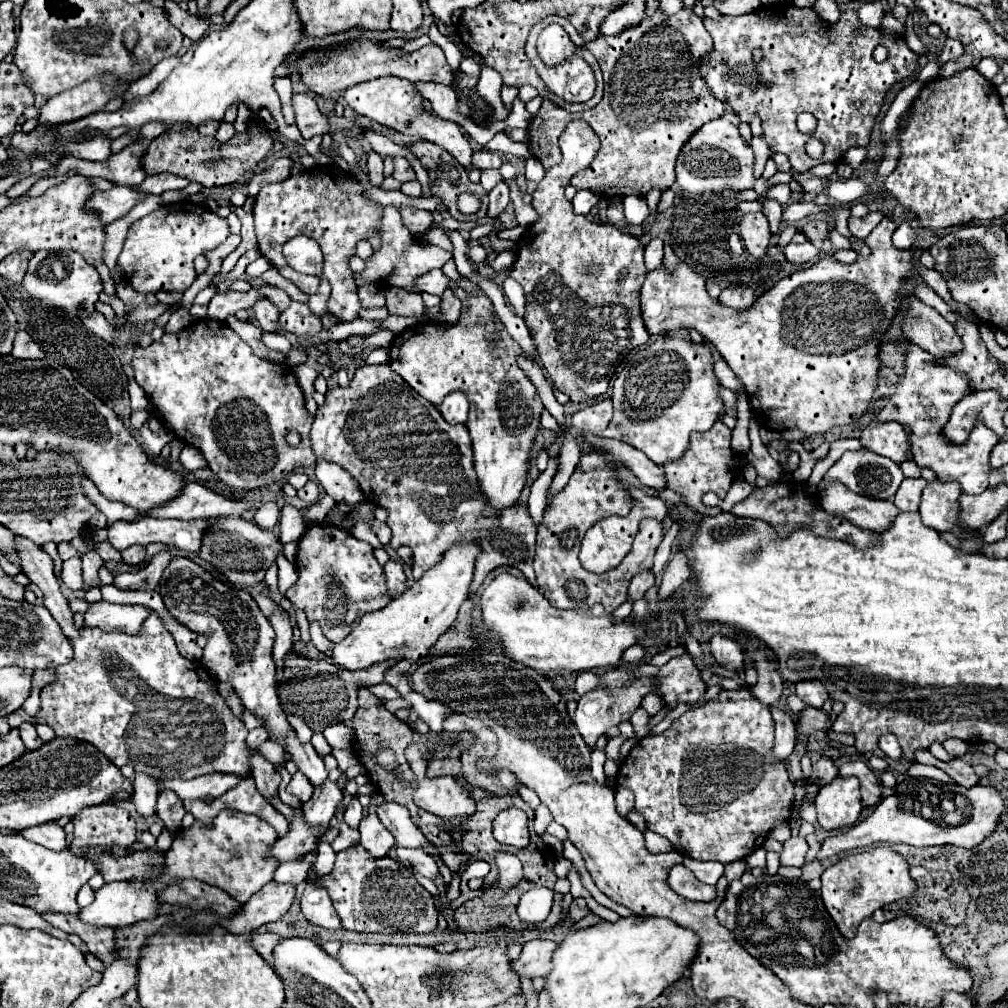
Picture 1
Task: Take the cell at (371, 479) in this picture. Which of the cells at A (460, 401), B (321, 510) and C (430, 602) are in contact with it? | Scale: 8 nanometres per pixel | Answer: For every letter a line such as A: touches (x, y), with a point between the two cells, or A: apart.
A: touches (446, 420)
B: apart
C: touches (449, 550)

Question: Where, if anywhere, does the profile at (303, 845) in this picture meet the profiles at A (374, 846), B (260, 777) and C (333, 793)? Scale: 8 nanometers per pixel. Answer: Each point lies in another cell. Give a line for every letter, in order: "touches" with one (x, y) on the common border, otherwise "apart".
A: apart
B: touches (280, 775)
C: touches (308, 822)

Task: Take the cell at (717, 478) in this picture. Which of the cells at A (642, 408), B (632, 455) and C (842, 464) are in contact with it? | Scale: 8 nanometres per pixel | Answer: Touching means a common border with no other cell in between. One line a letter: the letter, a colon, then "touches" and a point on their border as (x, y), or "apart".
A: touches (688, 441)
B: touches (665, 476)
C: apart

